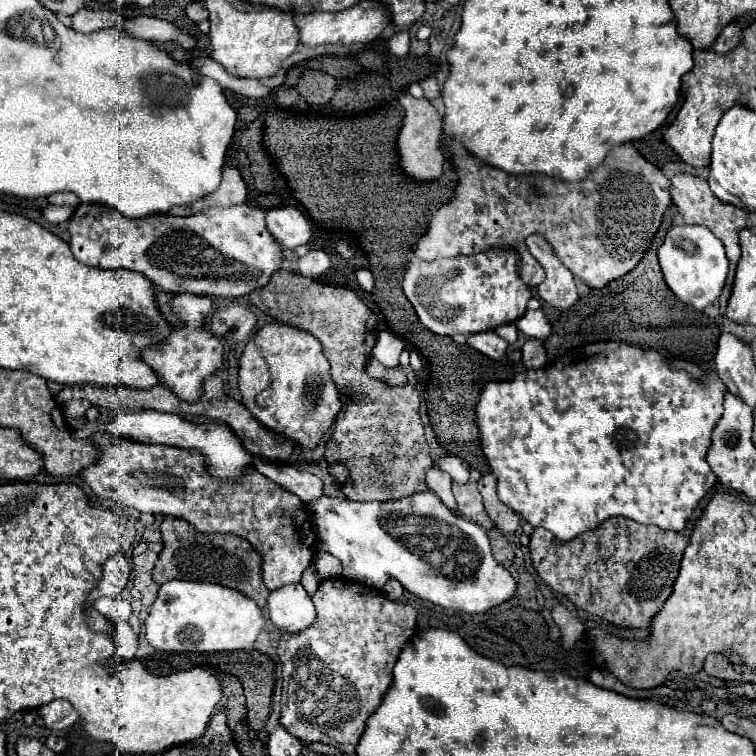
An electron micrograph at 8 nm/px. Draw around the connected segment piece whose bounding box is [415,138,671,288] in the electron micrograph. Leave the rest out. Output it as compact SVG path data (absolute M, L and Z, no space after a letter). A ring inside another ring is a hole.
M449 140L449 152L451 152L451 164L457 170L457 188L451 202L441 206L429 224L429 230L425 236L419 238L415 244L415 256L421 260L435 260L435 258L455 258L455 256L471 256L477 252L485 252L491 248L501 250L515 250L519 252L519 274L521 280L529 286L537 286L545 280L545 270L541 264L529 254L525 238L531 234L543 234L551 246L555 248L561 262L573 272L573 276L581 278L591 288L603 288L615 278L621 278L629 270L635 268L635 264L643 258L643 252L651 244L663 212L671 204L669 196L669 178L663 176L663 172L647 162L633 144L621 144L615 146L605 162L597 166L597 170L589 172L589 176L581 182L565 182L555 180L545 174L505 174L503 170L497 170L493 166L485 166L483 162L477 162L473 154L469 154L461 142ZM531 188L539 188L541 194L533 194Z

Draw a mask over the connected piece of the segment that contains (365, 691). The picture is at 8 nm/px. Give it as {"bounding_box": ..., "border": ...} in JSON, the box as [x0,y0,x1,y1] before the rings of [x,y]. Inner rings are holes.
{"bounding_box":[279,578,417,754],"border":[[[329,578],[329,580],[323,580],[317,588],[317,592],[311,596],[313,598],[313,604],[317,608],[317,618],[313,622],[313,626],[309,626],[309,630],[303,630],[303,634],[281,634],[279,638],[279,660],[283,664],[283,698],[281,698],[281,724],[285,726],[287,732],[291,732],[293,736],[301,738],[303,742],[309,742],[309,744],[315,744],[315,742],[323,742],[323,744],[333,744],[337,748],[341,748],[343,752],[347,754],[353,754],[355,752],[355,746],[365,730],[365,722],[367,718],[377,710],[377,706],[381,704],[383,696],[387,694],[389,686],[391,686],[391,680],[393,680],[393,666],[399,658],[399,652],[401,648],[405,646],[405,642],[409,642],[409,638],[413,638],[415,630],[417,630],[417,612],[411,604],[407,602],[393,602],[389,598],[385,598],[381,594],[381,590],[377,588],[367,588],[365,584],[359,584],[359,582],[353,582],[353,580],[347,580],[347,578]]]}

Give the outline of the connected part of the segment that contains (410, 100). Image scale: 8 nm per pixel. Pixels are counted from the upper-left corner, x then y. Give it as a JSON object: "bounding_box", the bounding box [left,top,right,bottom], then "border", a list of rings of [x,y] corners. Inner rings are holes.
{"bounding_box":[397,92,445,180],"border":[[[405,92],[399,96],[399,104],[405,108],[405,122],[399,132],[399,140],[397,140],[397,148],[399,148],[399,156],[401,156],[399,166],[401,166],[403,174],[407,174],[415,180],[439,178],[443,174],[443,162],[445,162],[445,156],[439,150],[443,120],[435,112],[433,104],[425,98],[417,100]]]}

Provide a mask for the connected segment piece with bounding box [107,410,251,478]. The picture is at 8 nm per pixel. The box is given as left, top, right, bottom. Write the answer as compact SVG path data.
M139 410L139 412L113 416L107 424L107 430L115 436L135 440L135 442L197 448L207 458L209 474L217 478L239 478L241 470L245 470L245 466L251 464L251 454L241 446L241 440L225 424L191 424L177 414L165 414L159 410Z

